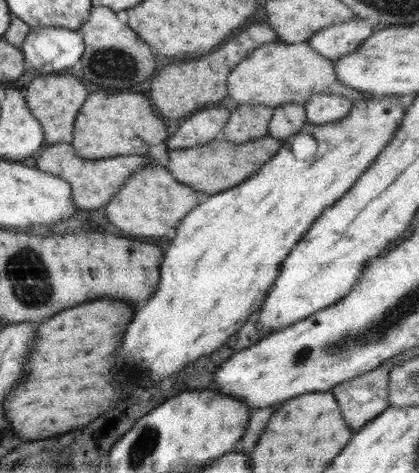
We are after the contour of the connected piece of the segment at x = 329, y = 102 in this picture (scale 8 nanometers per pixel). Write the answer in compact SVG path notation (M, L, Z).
M322 92L312 96L308 102L304 102L304 106L308 123L330 124L348 116L353 102L338 94Z

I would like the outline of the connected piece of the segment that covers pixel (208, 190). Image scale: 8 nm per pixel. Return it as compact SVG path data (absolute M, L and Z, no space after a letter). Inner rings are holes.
M266 136L247 143L233 143L221 137L200 147L168 150L168 165L165 168L177 181L209 196L242 184L256 174L280 150L282 142Z

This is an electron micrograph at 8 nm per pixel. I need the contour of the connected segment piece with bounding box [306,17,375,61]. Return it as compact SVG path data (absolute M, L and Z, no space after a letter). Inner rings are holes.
M357 17L350 22L332 24L316 32L306 42L312 50L334 61L348 52L354 52L374 31L375 28L366 19Z

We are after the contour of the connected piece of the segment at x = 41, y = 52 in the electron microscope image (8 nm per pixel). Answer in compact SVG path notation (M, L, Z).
M42 27L31 28L20 49L27 67L42 72L42 75L58 74L80 60L85 44L79 31Z

